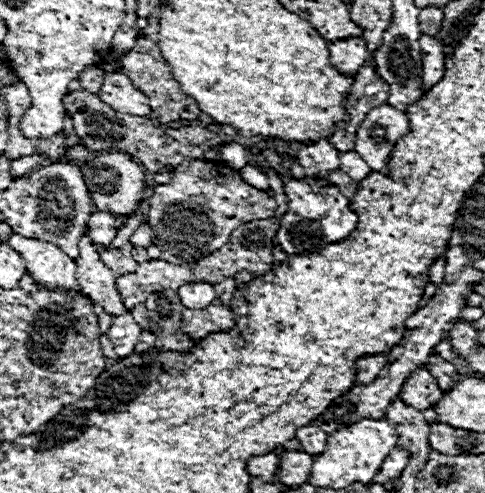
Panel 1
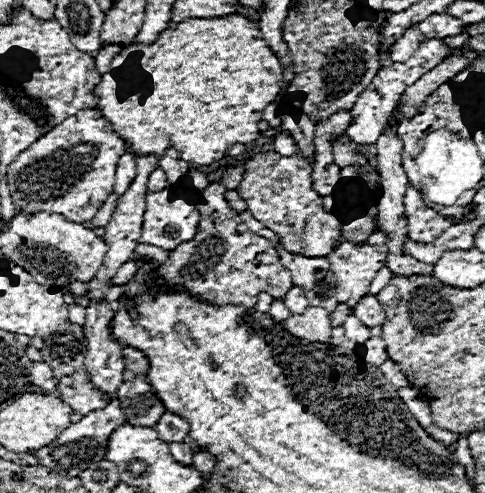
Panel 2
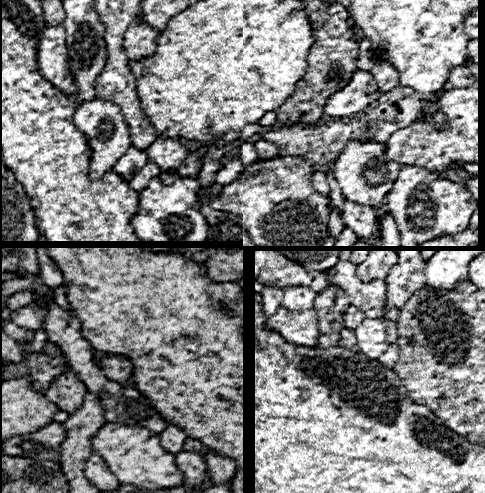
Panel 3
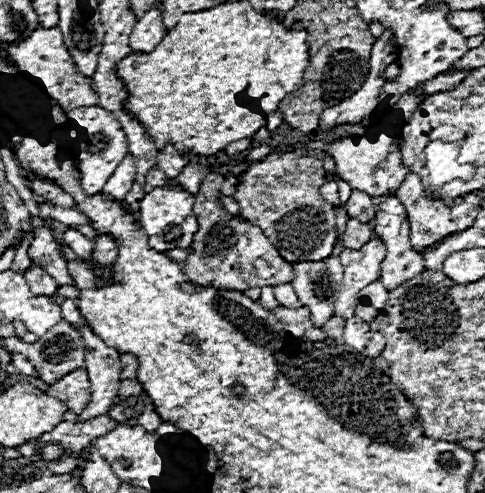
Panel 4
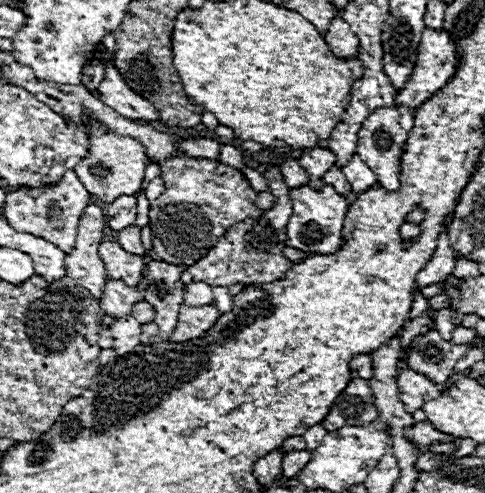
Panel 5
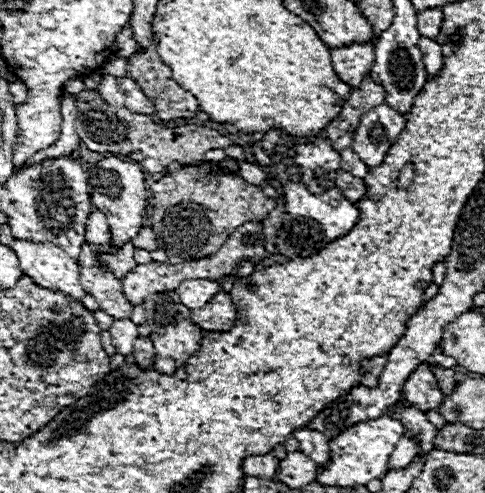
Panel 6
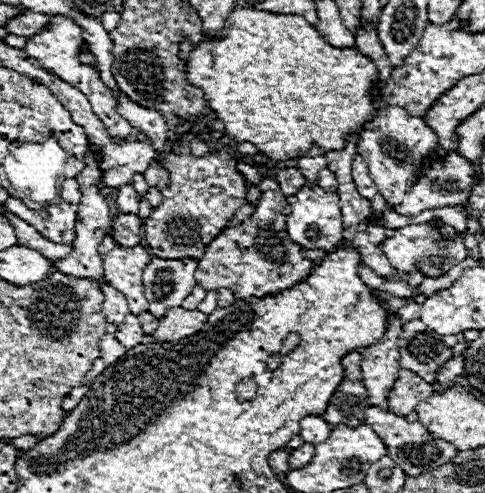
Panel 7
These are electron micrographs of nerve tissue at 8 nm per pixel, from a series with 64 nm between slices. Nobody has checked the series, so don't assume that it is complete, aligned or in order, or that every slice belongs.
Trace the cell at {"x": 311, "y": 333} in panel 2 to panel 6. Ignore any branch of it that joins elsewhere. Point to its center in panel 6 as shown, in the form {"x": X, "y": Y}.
{"x": 220, "y": 315}

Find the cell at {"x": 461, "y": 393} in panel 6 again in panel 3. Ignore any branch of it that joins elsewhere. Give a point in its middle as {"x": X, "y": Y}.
{"x": 10, "y": 408}

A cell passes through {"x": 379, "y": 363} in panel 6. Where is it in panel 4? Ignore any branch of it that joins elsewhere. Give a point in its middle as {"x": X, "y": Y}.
{"x": 128, "y": 365}

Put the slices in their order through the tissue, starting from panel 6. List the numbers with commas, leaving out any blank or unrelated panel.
6, 1, 3, 5, 4, 7, 2

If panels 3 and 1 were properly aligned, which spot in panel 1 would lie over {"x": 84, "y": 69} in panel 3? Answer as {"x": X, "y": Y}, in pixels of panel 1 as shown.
{"x": 401, "y": 75}

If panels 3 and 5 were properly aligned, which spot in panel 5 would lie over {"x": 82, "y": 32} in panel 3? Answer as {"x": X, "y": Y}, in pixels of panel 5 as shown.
{"x": 403, "y": 38}

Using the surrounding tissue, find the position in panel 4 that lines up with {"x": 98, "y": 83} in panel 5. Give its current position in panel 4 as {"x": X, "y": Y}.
{"x": 386, "y": 83}

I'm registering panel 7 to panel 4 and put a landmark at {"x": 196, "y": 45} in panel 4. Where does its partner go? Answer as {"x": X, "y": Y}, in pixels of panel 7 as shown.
{"x": 288, "y": 45}

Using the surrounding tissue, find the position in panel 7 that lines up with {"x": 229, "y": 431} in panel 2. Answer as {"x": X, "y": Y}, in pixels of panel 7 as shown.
{"x": 255, "y": 431}

